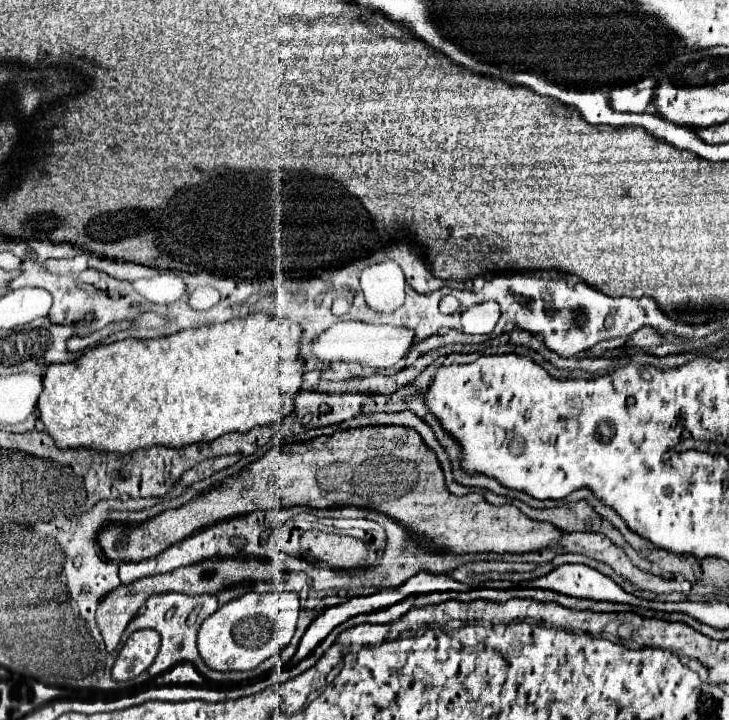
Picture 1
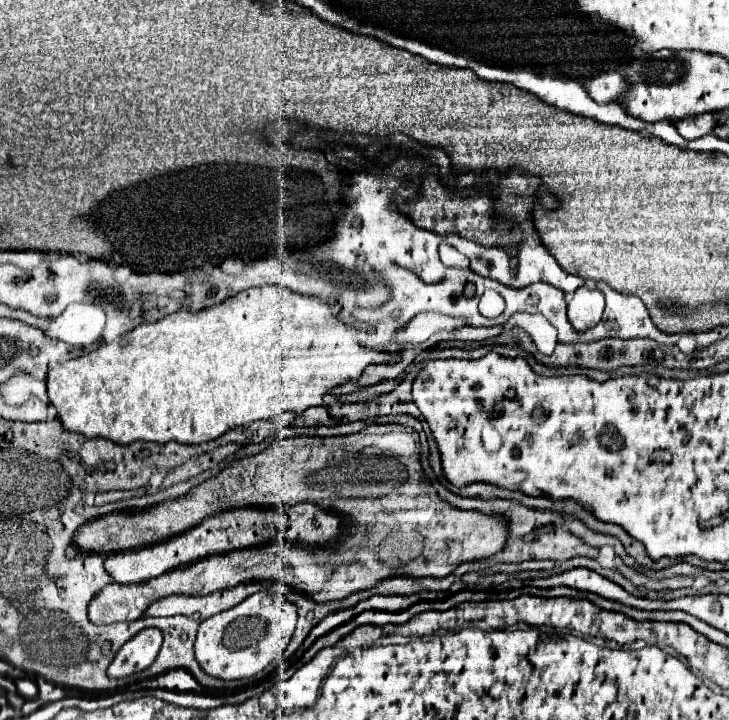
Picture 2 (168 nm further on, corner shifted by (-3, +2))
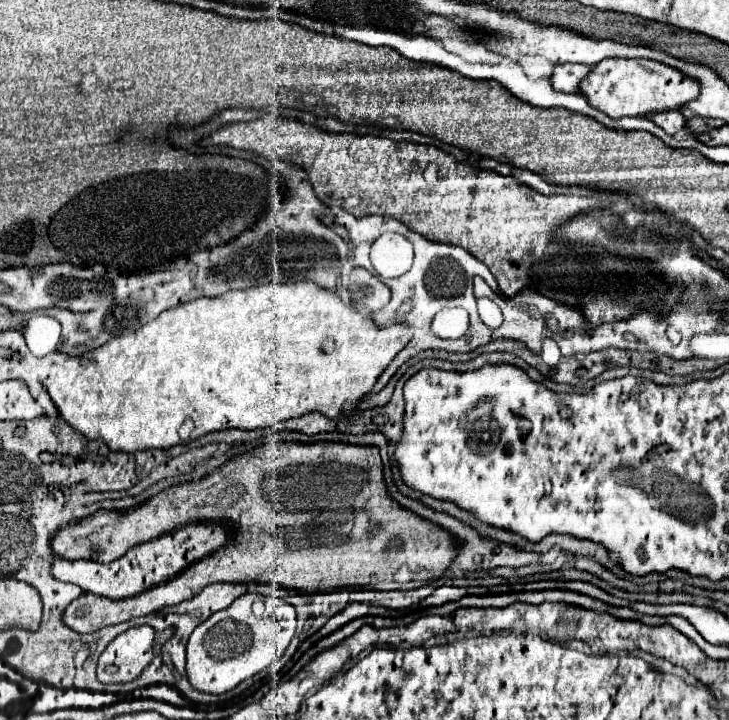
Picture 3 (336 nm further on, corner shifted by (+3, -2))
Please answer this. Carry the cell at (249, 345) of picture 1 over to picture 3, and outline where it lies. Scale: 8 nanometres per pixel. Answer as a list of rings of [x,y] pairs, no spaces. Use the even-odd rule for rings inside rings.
[[[294,281],[294,283],[266,283],[258,287],[250,287],[244,291],[226,291],[222,297],[202,297],[184,305],[178,305],[174,309],[168,309],[160,313],[156,319],[144,323],[136,333],[120,335],[110,339],[106,345],[96,347],[88,353],[82,353],[78,357],[62,357],[58,363],[54,363],[48,371],[42,375],[42,383],[46,391],[50,393],[52,401],[60,409],[60,415],[86,439],[102,439],[112,451],[142,451],[142,449],[168,449],[186,441],[192,441],[196,437],[202,437],[210,431],[222,431],[222,429],[260,429],[260,427],[272,427],[274,423],[288,421],[294,417],[302,417],[306,413],[318,411],[326,415],[328,419],[338,419],[340,415],[348,415],[350,405],[352,409],[358,407],[358,403],[372,391],[374,383],[382,375],[382,371],[388,367],[388,363],[396,357],[398,351],[406,347],[406,343],[412,339],[412,331],[406,323],[396,323],[390,327],[380,327],[374,323],[370,311],[360,311],[348,303],[344,303],[334,291],[320,287],[314,281]],[[190,419],[194,423],[194,429],[190,431],[188,439],[180,437],[180,427],[184,421]]]

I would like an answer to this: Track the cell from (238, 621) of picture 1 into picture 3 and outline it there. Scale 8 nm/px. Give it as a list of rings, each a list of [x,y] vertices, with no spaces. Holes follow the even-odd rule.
[[[246,593],[230,607],[216,611],[200,623],[186,647],[186,675],[190,685],[202,693],[226,693],[238,683],[264,671],[282,657],[296,631],[296,611],[278,597]]]

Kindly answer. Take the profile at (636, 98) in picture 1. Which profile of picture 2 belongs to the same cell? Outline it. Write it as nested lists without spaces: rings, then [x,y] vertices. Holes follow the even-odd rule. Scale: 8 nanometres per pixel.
[[[616,71],[598,73],[588,81],[588,93],[596,103],[620,101],[624,91],[628,91],[628,83],[624,83],[624,77]]]

